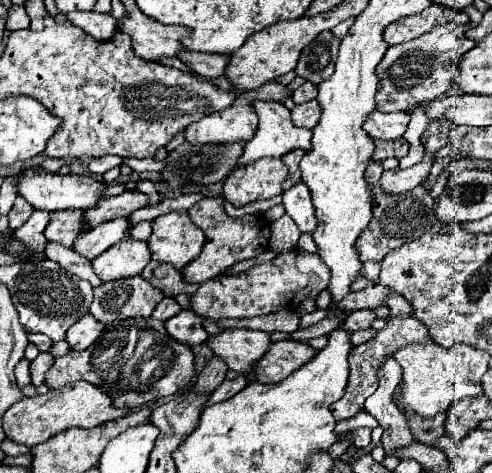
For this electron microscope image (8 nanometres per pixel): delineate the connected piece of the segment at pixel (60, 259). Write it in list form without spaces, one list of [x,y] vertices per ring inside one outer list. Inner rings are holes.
[[[48,243],[46,245],[46,255],[48,259],[60,263],[66,271],[78,275],[80,279],[86,279],[92,283],[92,287],[100,287],[102,285],[102,279],[98,279],[98,275],[94,273],[92,269],[92,261],[74,253],[72,249],[68,247],[62,247],[60,243]]]

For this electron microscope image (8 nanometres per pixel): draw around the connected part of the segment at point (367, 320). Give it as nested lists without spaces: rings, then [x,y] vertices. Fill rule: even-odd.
[[[352,311],[344,323],[344,327],[348,331],[358,331],[358,329],[370,329],[372,323],[376,319],[376,313],[374,311]]]

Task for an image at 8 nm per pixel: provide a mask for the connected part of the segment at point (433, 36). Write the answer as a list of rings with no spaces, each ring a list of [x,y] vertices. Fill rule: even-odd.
[[[448,21],[414,41],[388,47],[378,65],[380,83],[376,93],[376,109],[384,113],[412,111],[416,105],[444,95],[450,89],[452,79],[458,75],[458,59],[474,45],[476,41],[462,35],[454,21]]]

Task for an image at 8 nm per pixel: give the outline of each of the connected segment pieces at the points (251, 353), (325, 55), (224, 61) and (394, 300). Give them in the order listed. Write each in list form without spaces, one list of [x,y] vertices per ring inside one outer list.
[[[224,329],[216,337],[210,337],[206,345],[214,355],[222,355],[226,359],[228,369],[236,373],[248,373],[256,359],[260,359],[268,345],[270,335],[254,329]]]
[[[322,31],[318,39],[314,39],[310,45],[306,45],[306,49],[302,49],[296,75],[304,77],[314,85],[326,81],[334,73],[338,47],[340,39],[336,39],[330,31]]]
[[[182,51],[180,61],[184,61],[192,71],[204,75],[204,77],[220,77],[226,75],[226,67],[230,63],[230,55],[210,55],[210,53],[192,53]]]
[[[398,294],[389,295],[386,298],[384,305],[389,308],[390,315],[392,315],[392,317],[412,315],[412,311],[414,311],[414,309],[410,307],[410,303],[408,303],[405,298]]]

